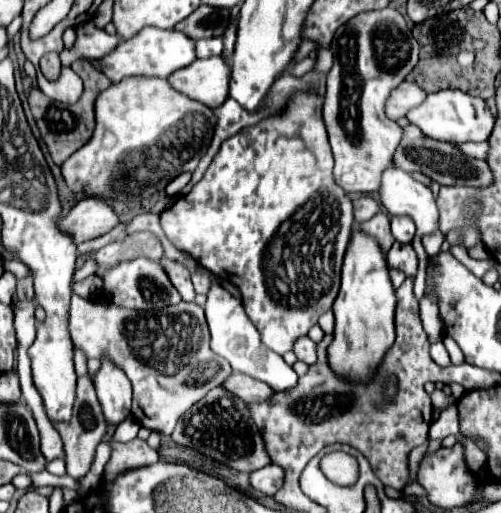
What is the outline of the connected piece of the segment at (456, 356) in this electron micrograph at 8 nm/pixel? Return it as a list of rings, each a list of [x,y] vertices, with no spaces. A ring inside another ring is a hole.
[[[446,335],[446,337],[444,337],[444,345],[446,345],[446,351],[448,351],[448,355],[450,355],[450,359],[452,359],[454,365],[464,363],[464,355],[462,355],[458,343],[454,343],[454,339],[450,339],[450,337]]]

